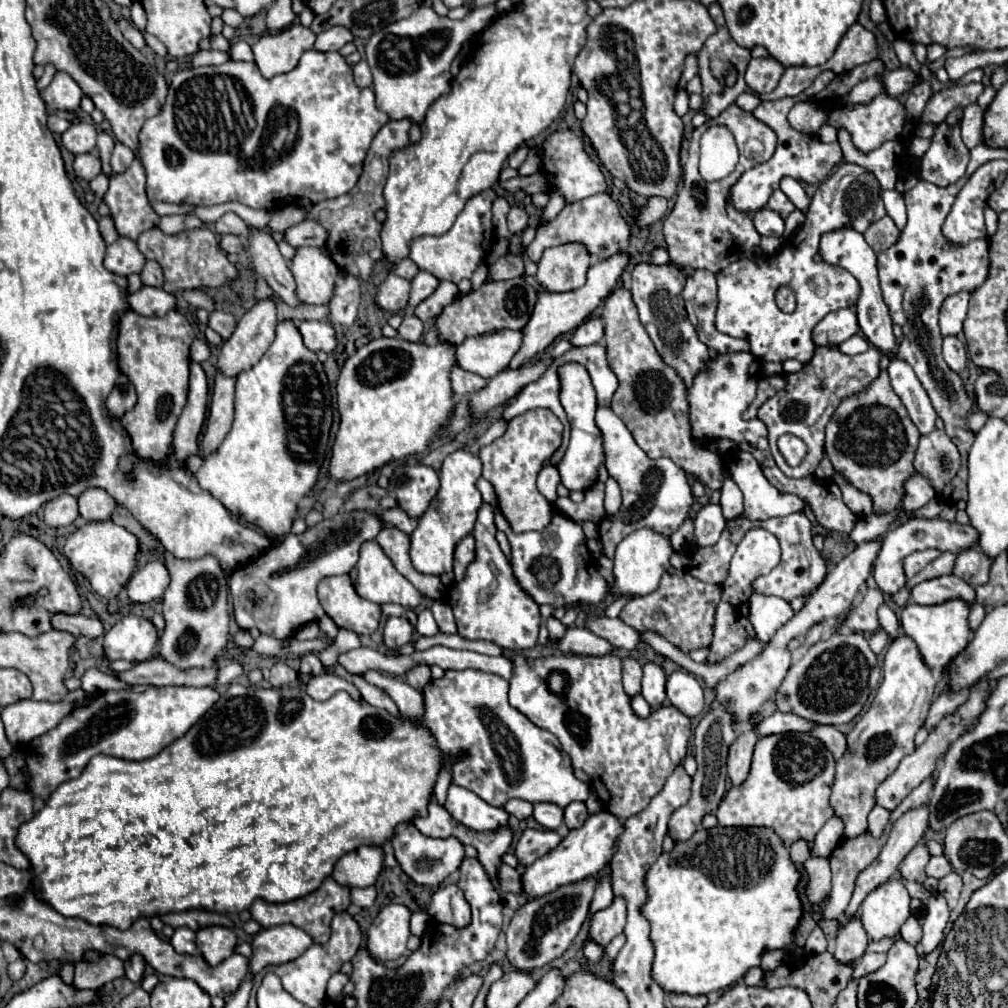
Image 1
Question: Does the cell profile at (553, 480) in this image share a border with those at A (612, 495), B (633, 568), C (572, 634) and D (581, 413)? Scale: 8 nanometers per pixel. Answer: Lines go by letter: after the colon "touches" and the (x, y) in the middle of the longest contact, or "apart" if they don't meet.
A: apart
B: apart
C: apart
D: touches (559, 474)

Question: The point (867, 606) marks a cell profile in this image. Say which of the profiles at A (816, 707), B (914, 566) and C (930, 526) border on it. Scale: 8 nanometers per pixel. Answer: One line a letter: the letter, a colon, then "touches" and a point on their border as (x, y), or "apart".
A: touches (854, 631)
B: apart
C: touches (882, 591)

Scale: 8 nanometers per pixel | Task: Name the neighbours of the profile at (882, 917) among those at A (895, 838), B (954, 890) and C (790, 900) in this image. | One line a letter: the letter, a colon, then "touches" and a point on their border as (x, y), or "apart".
A: touches (873, 890)
B: apart
C: apart

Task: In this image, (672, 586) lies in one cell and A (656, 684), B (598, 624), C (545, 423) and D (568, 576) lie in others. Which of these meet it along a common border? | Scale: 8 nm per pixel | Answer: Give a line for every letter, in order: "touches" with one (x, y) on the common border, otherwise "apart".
A: apart
B: touches (628, 625)
C: apart
D: apart

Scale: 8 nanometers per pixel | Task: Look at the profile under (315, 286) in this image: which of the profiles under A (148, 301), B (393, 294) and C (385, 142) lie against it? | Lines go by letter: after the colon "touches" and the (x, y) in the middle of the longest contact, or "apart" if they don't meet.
A: apart
B: apart
C: touches (334, 261)

